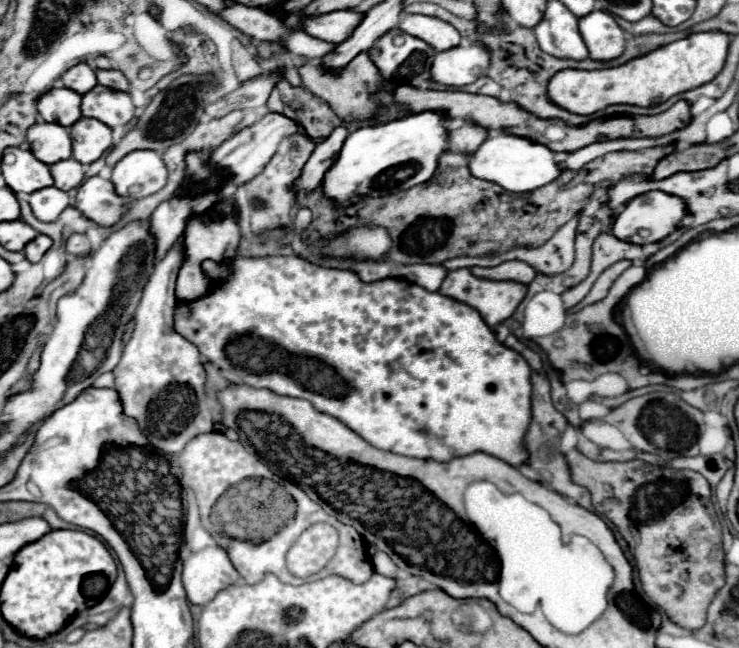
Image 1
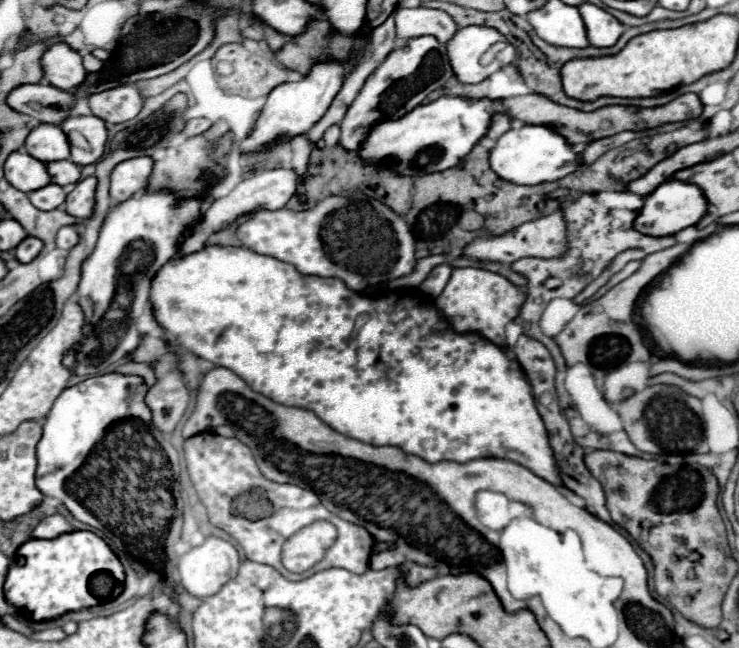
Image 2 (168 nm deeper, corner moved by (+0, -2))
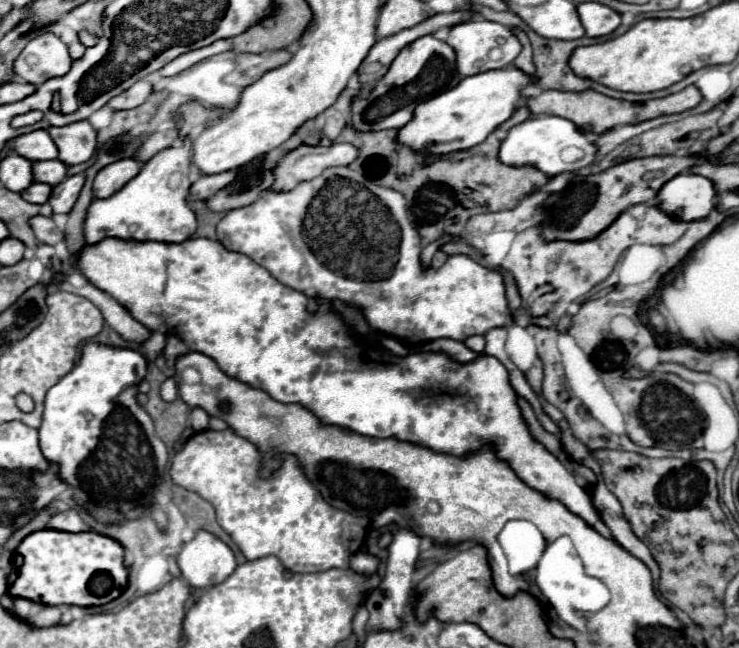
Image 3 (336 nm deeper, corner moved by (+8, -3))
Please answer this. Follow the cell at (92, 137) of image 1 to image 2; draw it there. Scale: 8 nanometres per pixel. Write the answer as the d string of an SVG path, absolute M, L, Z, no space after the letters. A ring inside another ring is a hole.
M94 115L88 117L68 117L62 121L62 131L66 133L72 149L72 161L76 165L96 163L104 155L106 147L106 123Z

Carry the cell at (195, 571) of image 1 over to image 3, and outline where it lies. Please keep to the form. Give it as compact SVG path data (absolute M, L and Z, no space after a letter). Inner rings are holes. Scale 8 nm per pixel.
M200 530L194 540L186 542L178 554L182 578L194 589L208 590L234 572L236 558L228 544L214 534Z

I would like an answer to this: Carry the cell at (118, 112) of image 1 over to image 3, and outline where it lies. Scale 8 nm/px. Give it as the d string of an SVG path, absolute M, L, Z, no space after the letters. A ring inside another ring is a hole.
M138 80L134 86L130 86L128 90L124 90L122 94L114 96L114 98L108 102L108 106L112 106L114 110L136 108L136 106L144 104L150 94L152 94L152 84L146 82L146 80Z

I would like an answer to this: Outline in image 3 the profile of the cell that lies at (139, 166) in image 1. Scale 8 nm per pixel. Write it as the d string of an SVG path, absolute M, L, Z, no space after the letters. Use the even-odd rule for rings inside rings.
M126 158L126 160L118 160L114 164L104 166L92 184L94 196L96 198L106 198L112 196L114 192L118 192L118 188L122 188L122 184L130 182L136 174L138 174L140 164L134 158Z

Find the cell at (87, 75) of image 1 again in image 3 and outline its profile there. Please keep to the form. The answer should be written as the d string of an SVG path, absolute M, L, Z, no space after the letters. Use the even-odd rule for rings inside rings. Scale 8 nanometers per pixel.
M52 32L32 38L20 56L14 60L14 74L34 86L50 76L64 76L70 70L72 58L66 44Z

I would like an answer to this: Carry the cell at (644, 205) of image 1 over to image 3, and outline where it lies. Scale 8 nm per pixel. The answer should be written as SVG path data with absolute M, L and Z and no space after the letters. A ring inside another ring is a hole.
M678 174L666 182L658 194L660 208L678 220L700 220L716 208L716 188L710 178L698 174Z

